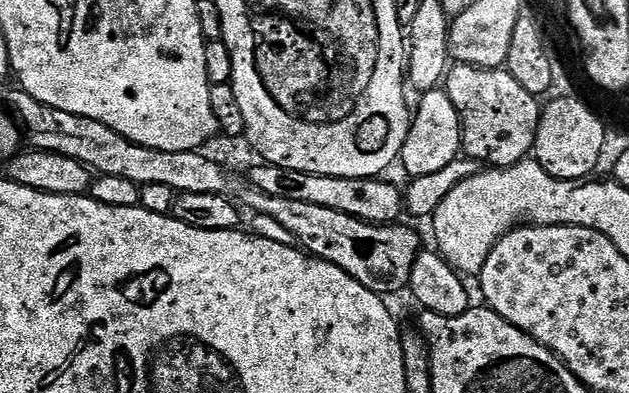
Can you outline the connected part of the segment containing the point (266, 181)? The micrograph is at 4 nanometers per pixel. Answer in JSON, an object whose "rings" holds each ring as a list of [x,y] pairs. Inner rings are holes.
{"rings":[[[264,162],[258,165],[258,168],[253,168],[247,173],[247,179],[253,187],[263,190],[263,194],[271,194],[275,198],[292,198],[294,202],[307,202],[311,206],[327,206],[327,210],[339,210],[343,214],[351,214],[351,218],[366,220],[369,224],[391,224],[402,219],[402,189],[389,185],[381,178],[339,178],[323,174],[307,174],[303,170],[287,170],[287,166],[275,166]]]}

